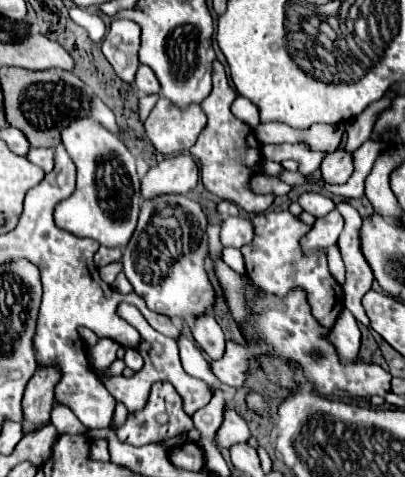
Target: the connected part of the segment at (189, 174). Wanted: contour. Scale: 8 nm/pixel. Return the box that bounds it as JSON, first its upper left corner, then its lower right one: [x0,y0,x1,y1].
[142,154,198,200]

